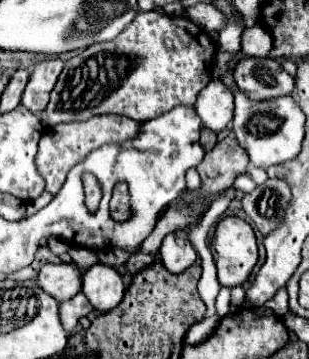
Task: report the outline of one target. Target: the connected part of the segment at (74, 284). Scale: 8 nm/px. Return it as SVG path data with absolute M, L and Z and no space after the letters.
M57 263L57 265L43 265L39 271L39 285L49 291L59 303L75 297L81 289L83 271L73 263Z

